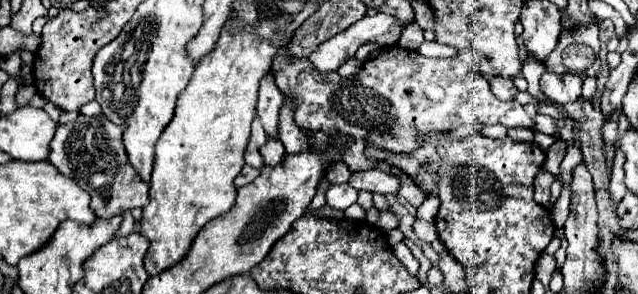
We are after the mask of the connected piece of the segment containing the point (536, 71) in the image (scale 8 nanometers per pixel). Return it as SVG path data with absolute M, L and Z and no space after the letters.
M528 55L526 61L524 61L524 69L522 69L522 77L528 81L528 93L534 95L534 97L538 97L542 103L550 103L550 101L540 93L540 87L538 87L538 81L540 81L542 73L546 73L544 61L536 59L534 55Z

